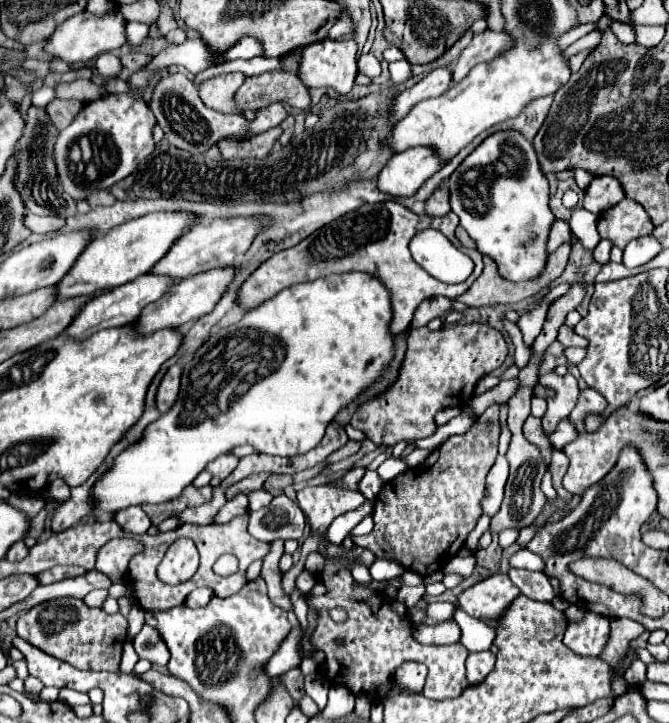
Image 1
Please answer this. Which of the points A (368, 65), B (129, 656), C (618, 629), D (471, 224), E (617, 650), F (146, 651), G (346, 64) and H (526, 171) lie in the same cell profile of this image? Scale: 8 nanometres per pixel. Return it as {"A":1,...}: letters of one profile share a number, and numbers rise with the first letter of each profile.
{"A":1,"B":2,"C":3,"D":4,"E":3,"F":5,"G":6,"H":4}

